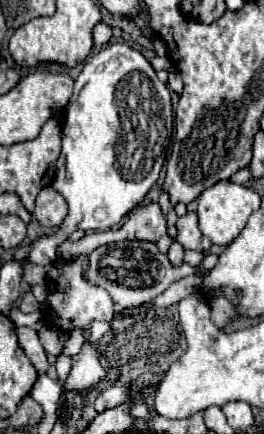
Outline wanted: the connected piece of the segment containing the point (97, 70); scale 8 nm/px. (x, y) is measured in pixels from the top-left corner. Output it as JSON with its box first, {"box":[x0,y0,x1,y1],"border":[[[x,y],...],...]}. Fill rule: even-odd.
{"box":[24,44,172,264],"border":[[[110,44],[108,48],[94,54],[74,84],[74,94],[66,104],[64,124],[62,124],[62,154],[56,164],[54,188],[66,198],[70,214],[66,216],[60,230],[52,234],[43,234],[32,244],[30,254],[24,258],[28,264],[52,264],[57,261],[57,248],[74,230],[110,230],[118,224],[136,204],[144,200],[148,190],[156,184],[162,170],[166,150],[172,138],[172,104],[170,90],[164,82],[158,80],[150,62],[128,44]],[[154,98],[158,100],[158,116],[150,108]],[[122,112],[132,112],[132,120]],[[122,128],[132,128],[132,136]]]}

